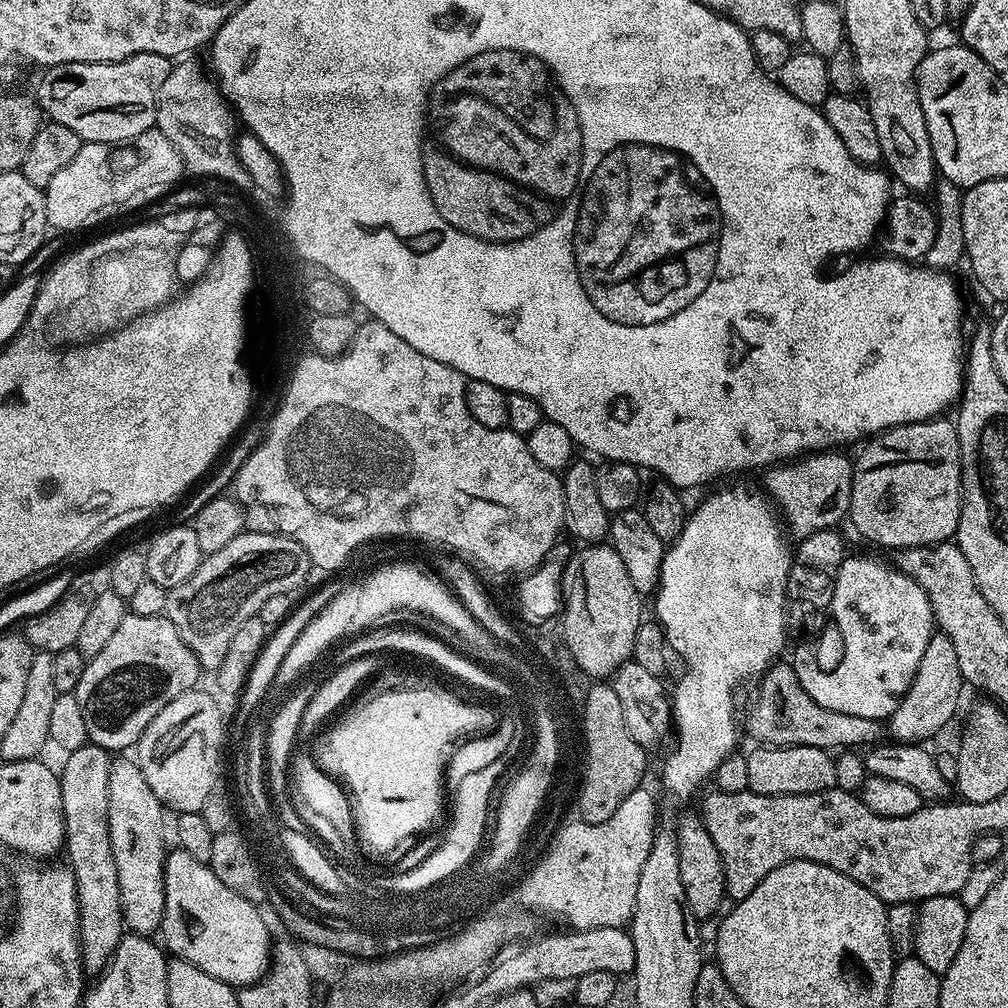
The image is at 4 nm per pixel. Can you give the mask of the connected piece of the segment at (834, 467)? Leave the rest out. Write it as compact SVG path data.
M821 450L791 462L781 462L763 473L763 491L778 505L783 523L793 537L803 538L818 534L818 530L836 528L839 520L847 517L854 460L840 452L843 451Z

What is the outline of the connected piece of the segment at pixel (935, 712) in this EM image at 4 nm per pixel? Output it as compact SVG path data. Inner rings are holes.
M933 631L930 642L926 642L926 654L922 654L922 662L918 662L918 670L906 694L886 721L891 739L901 744L926 742L924 740L936 735L951 722L960 704L960 691L965 691L965 688L962 670L958 670L958 653L954 651L954 642L945 632Z

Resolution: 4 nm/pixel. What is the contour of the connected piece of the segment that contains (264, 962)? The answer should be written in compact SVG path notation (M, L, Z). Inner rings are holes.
M173 850L165 855L164 876L164 917L159 931L164 934L167 951L175 959L190 962L198 970L206 970L206 974L233 986L260 980L270 963L268 924L260 917L261 909L234 894L207 864L185 852Z

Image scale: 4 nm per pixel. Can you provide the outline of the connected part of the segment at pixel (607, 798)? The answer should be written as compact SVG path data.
M596 682L588 689L592 696L588 696L588 713L586 727L588 727L588 752L592 752L592 764L588 764L588 776L584 784L584 820L594 818L597 822L606 822L634 794L634 790L645 783L644 771L648 768L648 756L645 745L634 742L630 738L630 730L626 730L626 718L622 718L622 702L618 702L618 694L614 694L611 683Z

